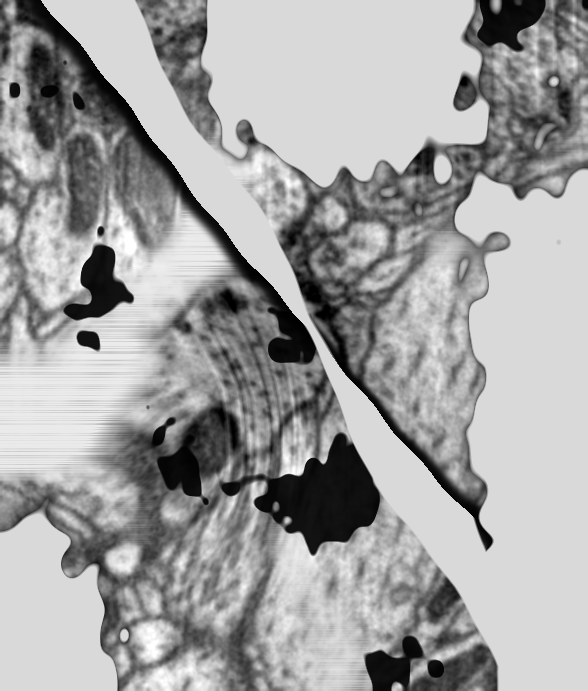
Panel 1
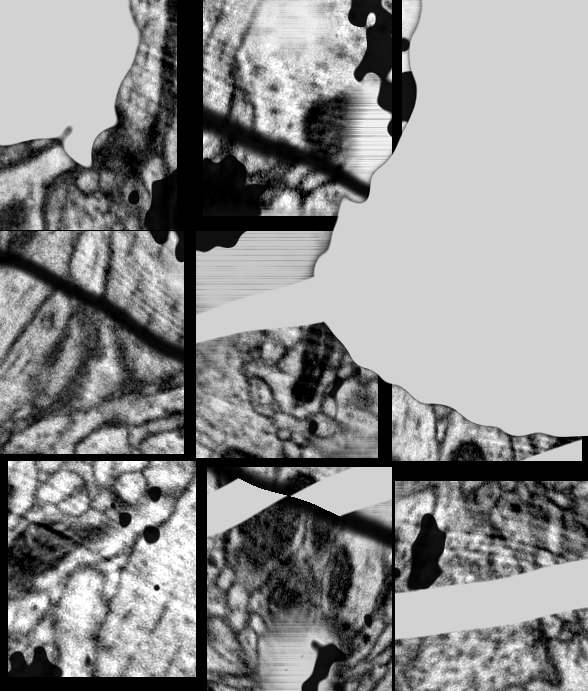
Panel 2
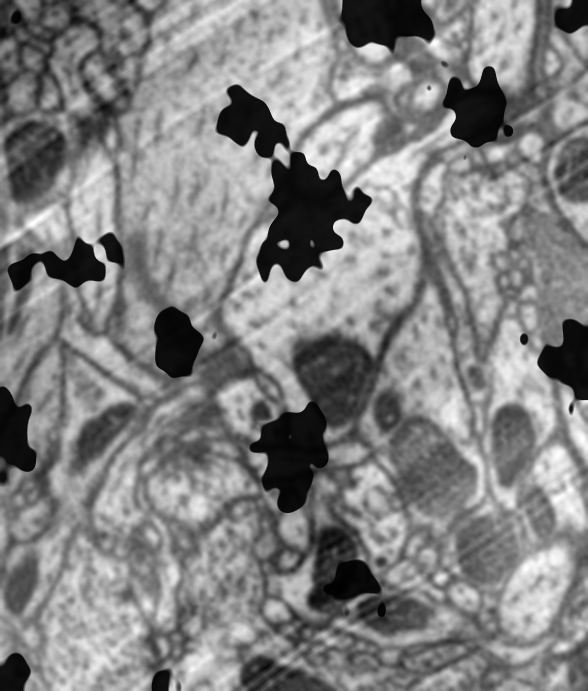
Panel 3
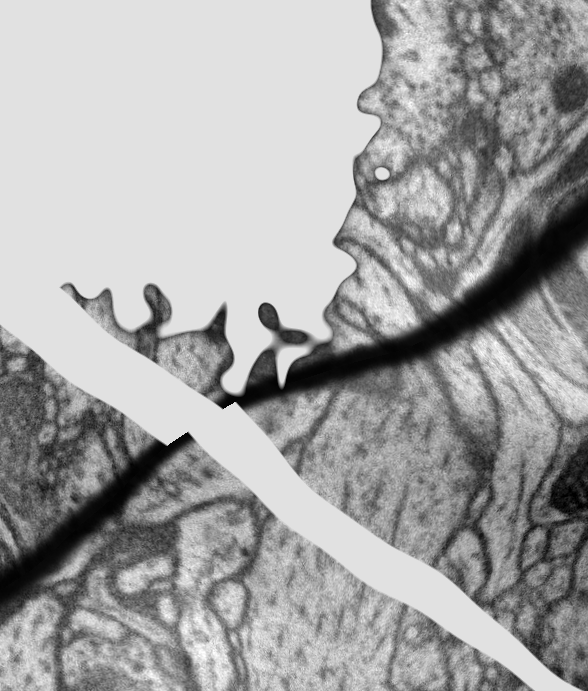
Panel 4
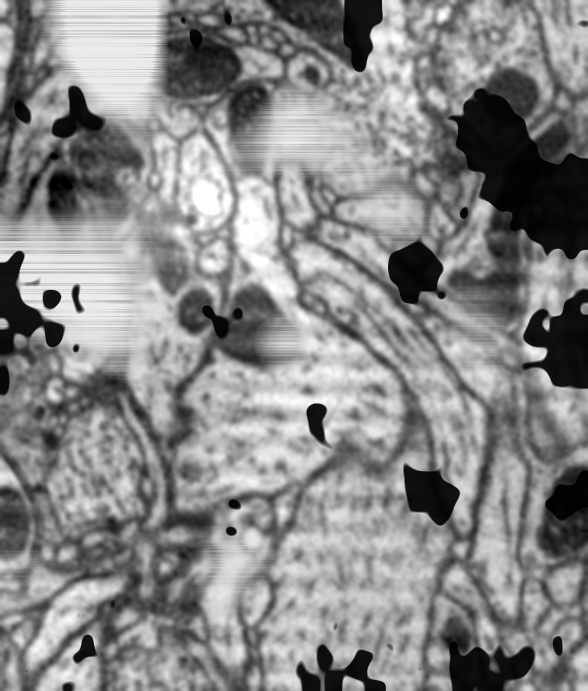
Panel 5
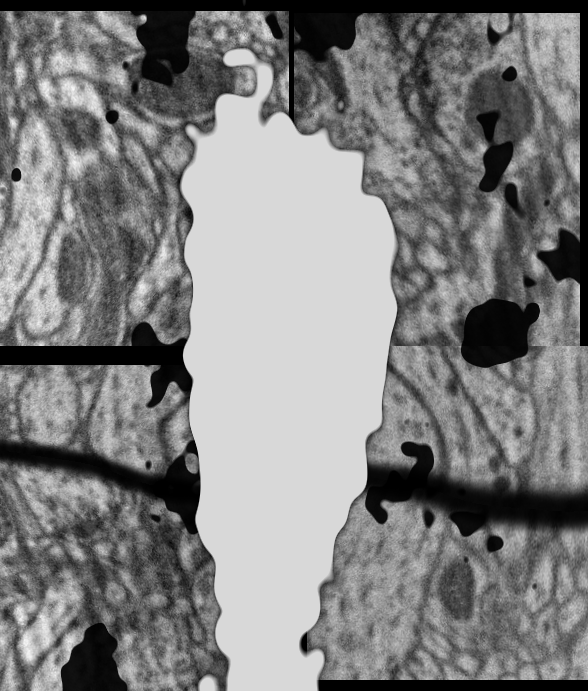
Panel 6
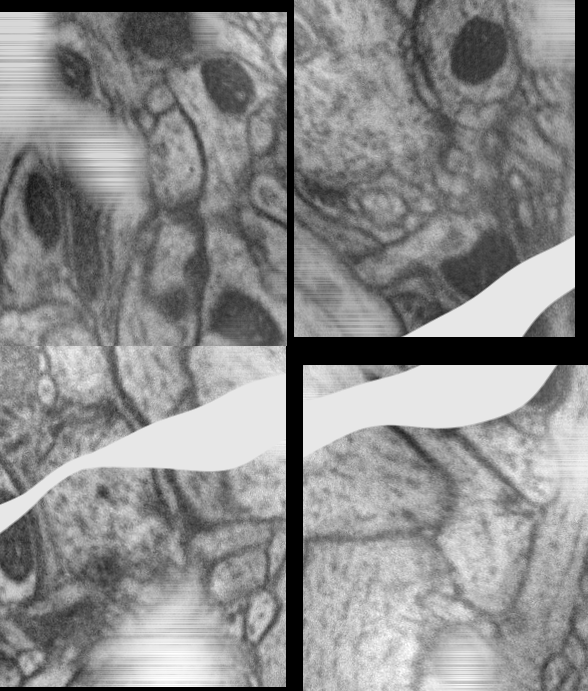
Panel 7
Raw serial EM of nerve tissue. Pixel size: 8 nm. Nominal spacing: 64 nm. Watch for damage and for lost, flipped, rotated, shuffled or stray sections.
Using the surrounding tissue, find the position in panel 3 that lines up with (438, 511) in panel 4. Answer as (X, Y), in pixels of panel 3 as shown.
(150, 134)

